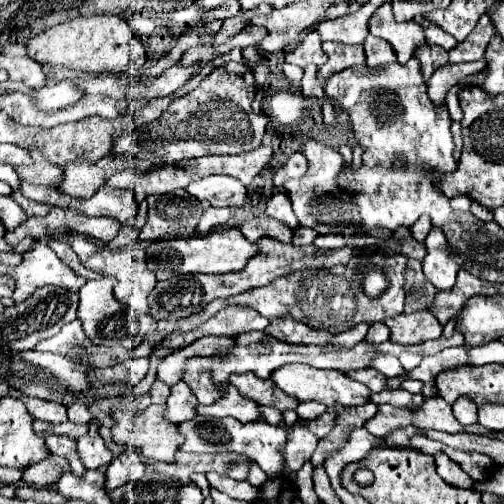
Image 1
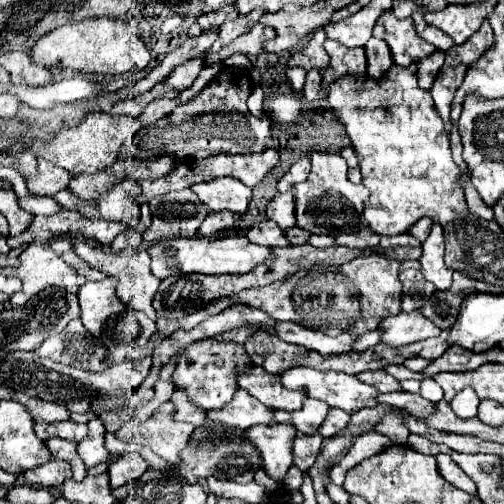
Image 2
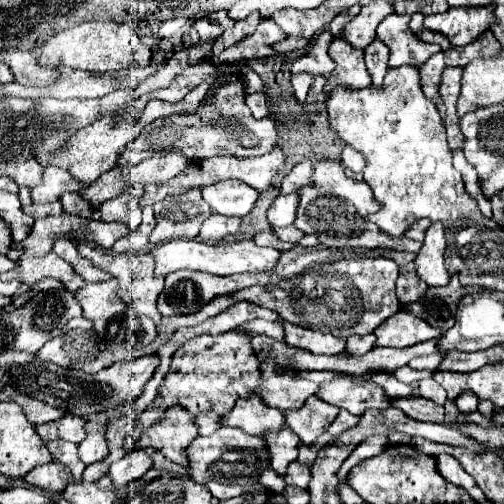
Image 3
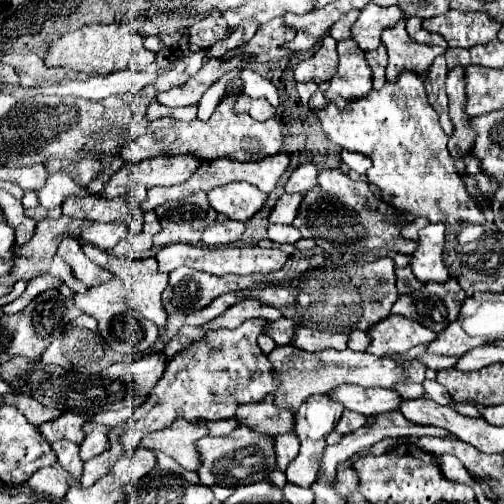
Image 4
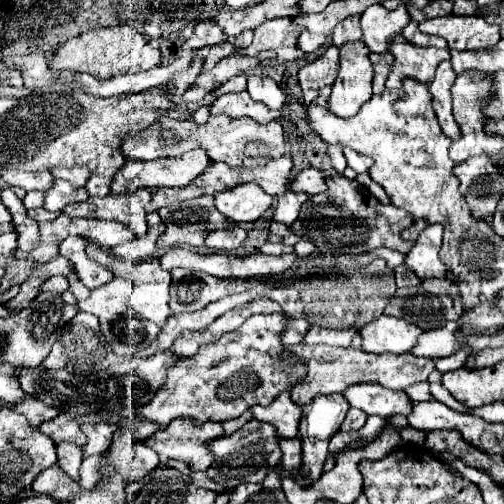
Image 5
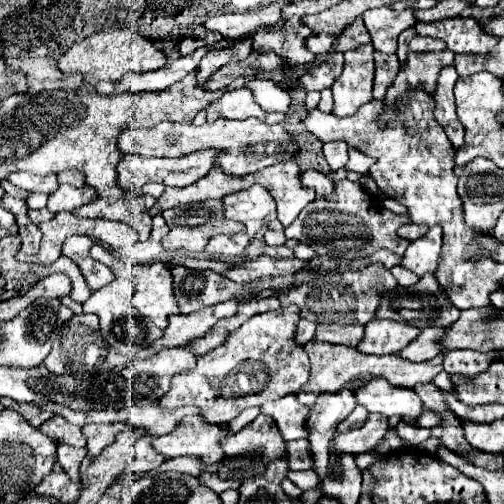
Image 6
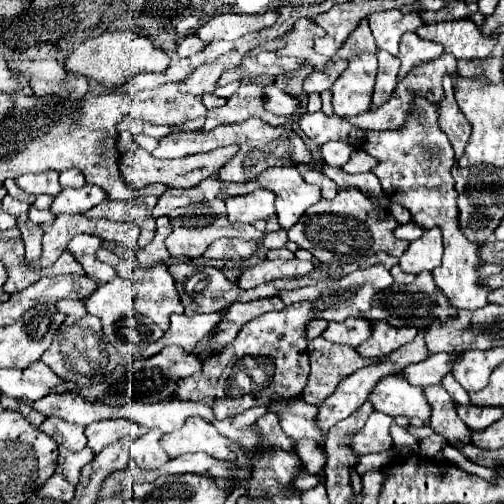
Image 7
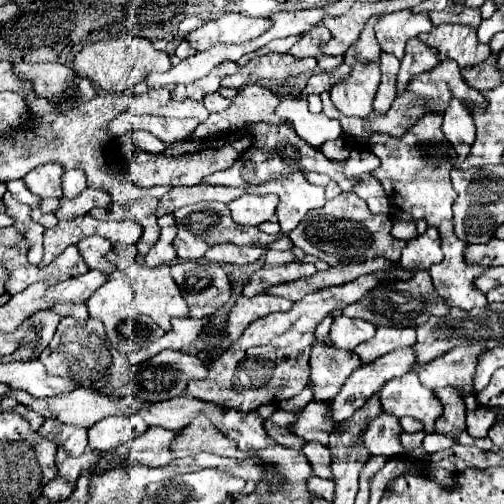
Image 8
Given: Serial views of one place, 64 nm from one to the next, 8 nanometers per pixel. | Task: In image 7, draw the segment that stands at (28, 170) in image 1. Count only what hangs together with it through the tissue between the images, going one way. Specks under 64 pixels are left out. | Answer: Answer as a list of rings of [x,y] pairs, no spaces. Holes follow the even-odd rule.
[[[82,186],[82,188],[64,188],[52,202],[52,214],[84,214],[88,208],[106,200],[102,188],[96,186]]]

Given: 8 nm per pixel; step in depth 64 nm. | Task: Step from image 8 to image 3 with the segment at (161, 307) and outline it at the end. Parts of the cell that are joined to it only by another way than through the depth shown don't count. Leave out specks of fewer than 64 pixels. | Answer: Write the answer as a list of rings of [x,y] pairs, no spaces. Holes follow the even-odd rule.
[[[78,244],[78,250],[82,256],[92,260],[98,268],[110,272],[114,278],[120,280],[120,298],[128,304],[128,308],[148,316],[154,324],[160,324],[162,314],[156,308],[156,300],[164,288],[164,278],[154,276],[154,258],[150,254],[120,254],[120,256],[116,256],[116,254],[102,252],[102,250],[94,248],[92,244]]]

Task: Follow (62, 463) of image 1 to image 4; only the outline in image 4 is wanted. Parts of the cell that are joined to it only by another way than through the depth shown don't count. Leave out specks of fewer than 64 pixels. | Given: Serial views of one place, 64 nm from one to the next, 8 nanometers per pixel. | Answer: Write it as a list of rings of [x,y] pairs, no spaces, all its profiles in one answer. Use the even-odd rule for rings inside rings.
[[[54,464],[54,466],[48,466],[48,468],[40,468],[28,480],[28,486],[36,494],[52,496],[52,498],[64,498],[66,490],[70,488],[70,484],[72,484],[72,478],[60,464]]]

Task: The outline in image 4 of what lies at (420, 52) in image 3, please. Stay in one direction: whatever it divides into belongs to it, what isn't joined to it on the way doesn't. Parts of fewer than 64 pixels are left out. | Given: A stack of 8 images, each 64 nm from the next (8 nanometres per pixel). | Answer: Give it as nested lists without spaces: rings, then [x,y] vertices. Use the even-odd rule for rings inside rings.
[[[402,20],[394,28],[384,30],[382,34],[382,42],[388,50],[388,68],[386,68],[388,82],[396,82],[404,70],[414,72],[420,78],[426,78],[434,58],[446,54],[442,46],[428,46],[428,44],[414,42],[408,36],[404,24],[406,22]]]

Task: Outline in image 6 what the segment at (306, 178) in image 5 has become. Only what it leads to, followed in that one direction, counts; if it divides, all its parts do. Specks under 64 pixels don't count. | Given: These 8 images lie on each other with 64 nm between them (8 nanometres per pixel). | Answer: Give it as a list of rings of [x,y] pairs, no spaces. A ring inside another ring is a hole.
[[[306,170],[306,172],[302,172],[302,184],[314,188],[316,194],[318,194],[318,198],[330,196],[330,194],[334,192],[334,182],[332,182],[326,174],[316,172],[316,170]]]

